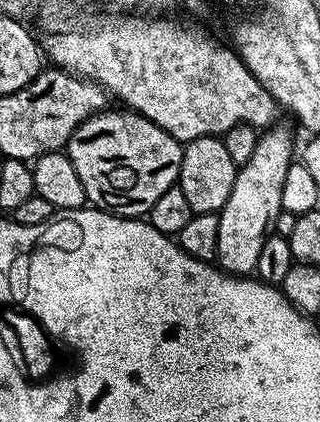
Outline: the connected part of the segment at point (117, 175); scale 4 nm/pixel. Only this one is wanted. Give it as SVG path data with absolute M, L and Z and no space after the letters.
M104 112L95 114L81 123L67 142L65 153L77 171L77 176L85 188L88 203L95 208L106 208L112 214L120 214L122 218L137 218L150 215L153 204L161 200L164 192L176 185L181 172L184 143L178 142L169 132L165 132L157 124L134 112L111 114Z

